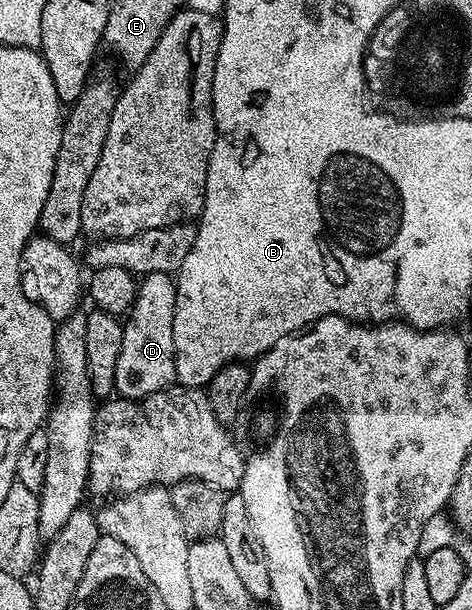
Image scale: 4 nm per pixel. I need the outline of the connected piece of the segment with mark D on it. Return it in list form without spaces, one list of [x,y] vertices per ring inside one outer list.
[[[152,272],[150,276],[141,276],[137,285],[137,297],[133,308],[127,313],[128,319],[123,327],[123,350],[119,350],[119,362],[115,362],[115,392],[118,397],[127,400],[141,400],[156,392],[162,392],[176,381],[175,374],[175,294],[176,283],[167,278],[164,272]]]

